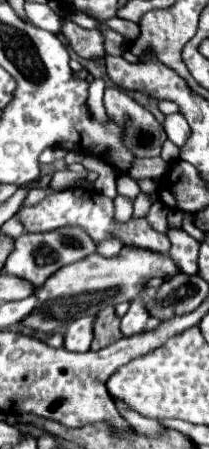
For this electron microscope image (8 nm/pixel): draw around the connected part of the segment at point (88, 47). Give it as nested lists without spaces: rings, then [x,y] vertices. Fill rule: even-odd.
[[[66,16],[62,18],[62,30],[60,30],[72,52],[80,58],[94,58],[94,56],[104,56],[104,38],[98,30],[86,30],[74,22],[70,22]]]

